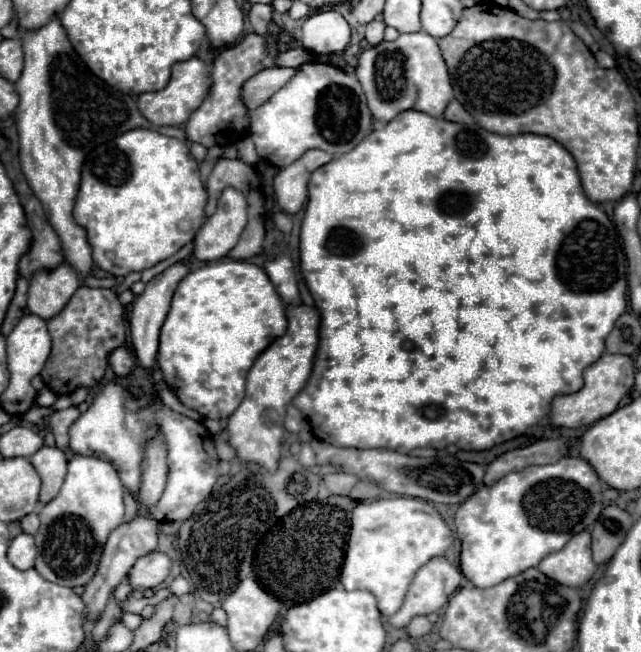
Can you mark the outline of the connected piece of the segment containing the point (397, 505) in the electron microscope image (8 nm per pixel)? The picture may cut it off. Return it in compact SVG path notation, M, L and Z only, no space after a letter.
M383 498L383 500L371 500L371 502L359 502L353 508L351 518L351 536L347 544L347 554L341 570L341 584L345 590L369 590L377 598L379 612L389 618L399 610L403 604L403 598L407 594L407 588L415 576L415 572L429 562L433 556L443 556L451 544L451 530L441 518L439 512L431 508L429 502L421 498Z

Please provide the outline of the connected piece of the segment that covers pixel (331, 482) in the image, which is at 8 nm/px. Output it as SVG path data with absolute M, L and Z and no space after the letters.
M335 472L335 474L327 474L323 478L325 486L329 488L331 494L349 494L351 488L357 484L357 478L353 474L345 474L345 472Z

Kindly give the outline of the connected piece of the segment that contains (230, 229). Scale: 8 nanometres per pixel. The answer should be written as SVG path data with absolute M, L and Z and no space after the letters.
M227 188L219 198L217 212L207 218L195 236L193 258L199 262L215 262L219 258L225 258L227 252L237 244L245 226L247 202L243 194Z

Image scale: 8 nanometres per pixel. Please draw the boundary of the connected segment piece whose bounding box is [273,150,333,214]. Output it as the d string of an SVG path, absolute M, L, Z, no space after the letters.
M309 150L307 154L303 154L303 158L293 162L291 166L281 168L281 172L275 176L273 188L275 188L277 204L285 214L297 214L305 206L307 182L311 172L331 160L333 156L329 152Z

